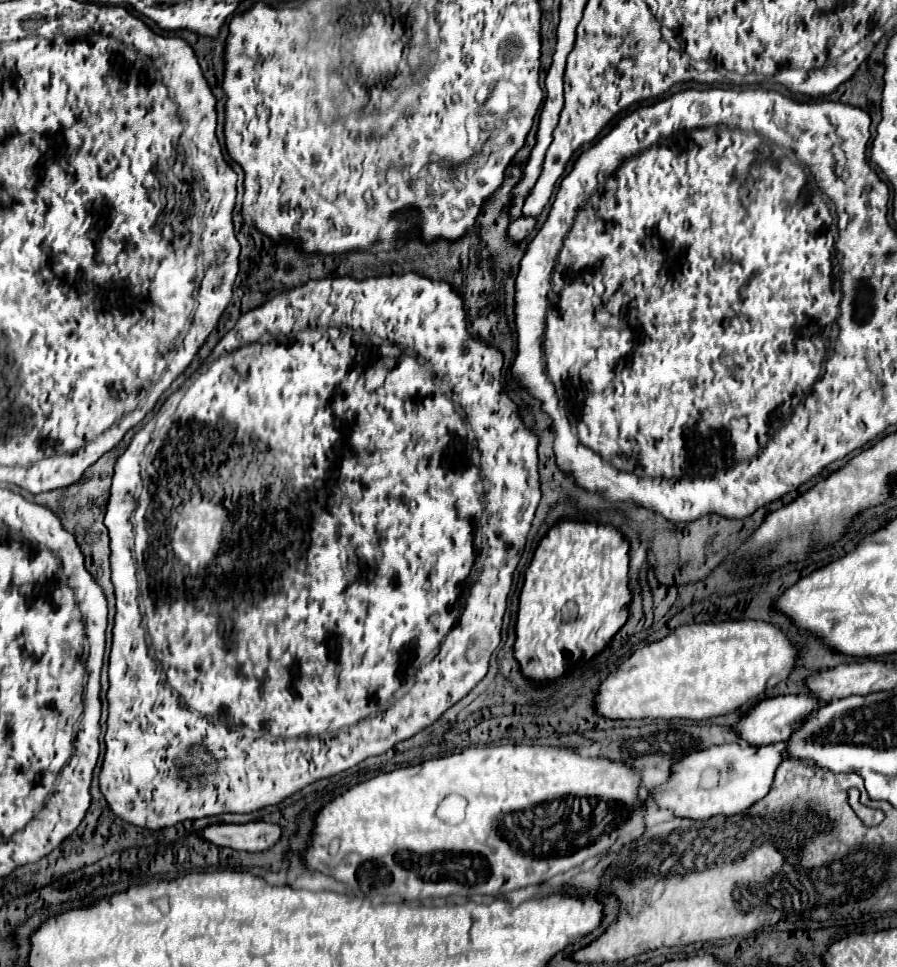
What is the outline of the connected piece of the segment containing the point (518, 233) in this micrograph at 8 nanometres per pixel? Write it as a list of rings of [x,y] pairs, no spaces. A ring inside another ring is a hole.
[[[521,215],[521,217],[517,217],[511,223],[509,235],[511,235],[513,241],[521,241],[521,239],[525,239],[535,229],[535,225],[537,225],[537,217],[525,217],[525,215]]]

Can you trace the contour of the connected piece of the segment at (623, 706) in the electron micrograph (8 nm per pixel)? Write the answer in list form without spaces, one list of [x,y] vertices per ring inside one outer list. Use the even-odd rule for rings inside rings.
[[[719,621],[681,625],[661,641],[649,643],[629,655],[615,671],[605,675],[593,697],[593,711],[605,719],[709,719],[755,703],[763,693],[787,679],[797,665],[797,647],[765,621]]]

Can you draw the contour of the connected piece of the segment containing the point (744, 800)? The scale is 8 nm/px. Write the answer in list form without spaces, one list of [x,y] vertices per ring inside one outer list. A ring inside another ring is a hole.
[[[729,743],[729,745],[709,747],[703,751],[693,751],[681,757],[679,763],[671,765],[671,775],[667,777],[667,781],[657,787],[651,787],[647,795],[651,795],[651,799],[659,809],[669,809],[675,817],[681,819],[703,821],[715,815],[737,815],[767,795],[773,783],[773,775],[783,757],[785,757],[785,743],[771,743],[761,747]],[[707,769],[717,769],[721,773],[721,779],[713,789],[703,789],[699,785],[701,775]]]

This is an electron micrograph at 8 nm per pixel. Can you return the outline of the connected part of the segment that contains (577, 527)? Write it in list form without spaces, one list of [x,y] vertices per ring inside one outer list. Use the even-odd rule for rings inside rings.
[[[561,519],[549,533],[541,539],[535,549],[533,561],[525,573],[525,585],[519,597],[519,615],[517,615],[517,643],[515,659],[521,665],[523,675],[535,681],[551,681],[565,673],[565,669],[583,657],[591,659],[595,653],[603,651],[611,637],[625,625],[631,603],[629,587],[629,541],[613,525],[603,523],[585,523],[579,519]],[[563,609],[579,609],[577,617],[565,617]]]

